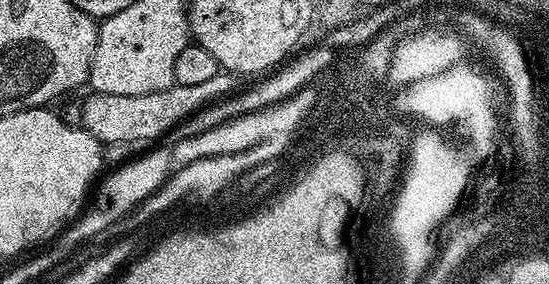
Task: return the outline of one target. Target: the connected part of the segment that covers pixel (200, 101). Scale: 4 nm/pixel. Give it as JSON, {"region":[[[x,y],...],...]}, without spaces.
{"region":[[[219,70],[212,78],[207,78],[205,82],[199,82],[193,86],[180,86],[174,84],[168,90],[160,90],[156,94],[132,94],[131,96],[113,96],[112,94],[104,94],[103,92],[94,92],[82,104],[82,120],[80,120],[81,127],[85,128],[87,132],[91,132],[103,146],[110,146],[110,144],[134,144],[137,140],[154,140],[150,142],[158,142],[163,138],[169,137],[170,131],[174,129],[180,122],[184,122],[192,114],[196,114],[200,109],[205,108],[207,104],[213,104],[216,100],[229,97],[235,91],[234,88],[235,77],[225,70]]]}

